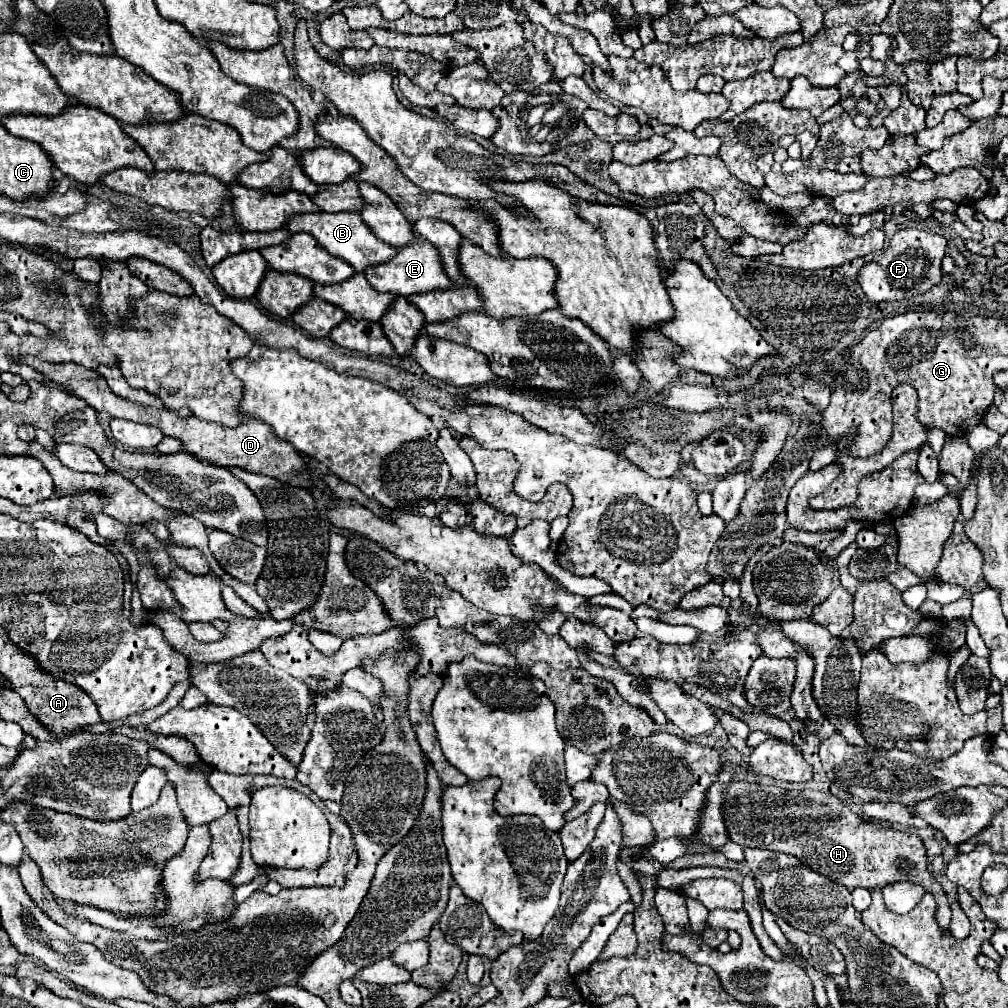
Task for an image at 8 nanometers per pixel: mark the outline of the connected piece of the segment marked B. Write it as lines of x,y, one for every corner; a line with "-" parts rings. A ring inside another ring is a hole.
303,213
303,215
293,215
287,223
285,229
289,229
289,233
309,233
313,235
319,245
323,245
325,251
329,251
333,257
341,257
343,261
347,261
355,271
365,271
365,267
369,265
377,265
377,263
385,263
389,261
397,249
391,245
385,245
383,241
379,241
369,227
361,221
359,213

